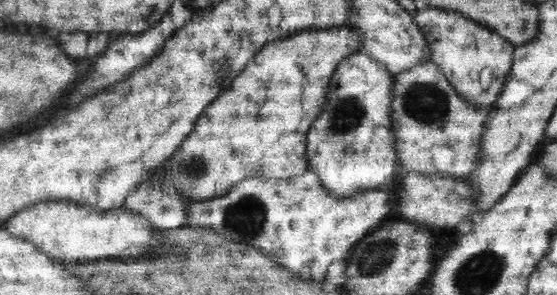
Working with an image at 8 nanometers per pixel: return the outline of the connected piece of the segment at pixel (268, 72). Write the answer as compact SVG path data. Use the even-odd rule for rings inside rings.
M344 23L341 26L308 28L286 39L266 43L232 79L231 87L221 93L197 119L194 129L186 136L172 157L156 167L147 181L167 182L170 178L176 190L192 202L214 199L226 195L231 187L243 179L264 177L288 179L309 170L306 157L306 139L314 120L322 114L330 77L342 59L360 50L358 30Z

